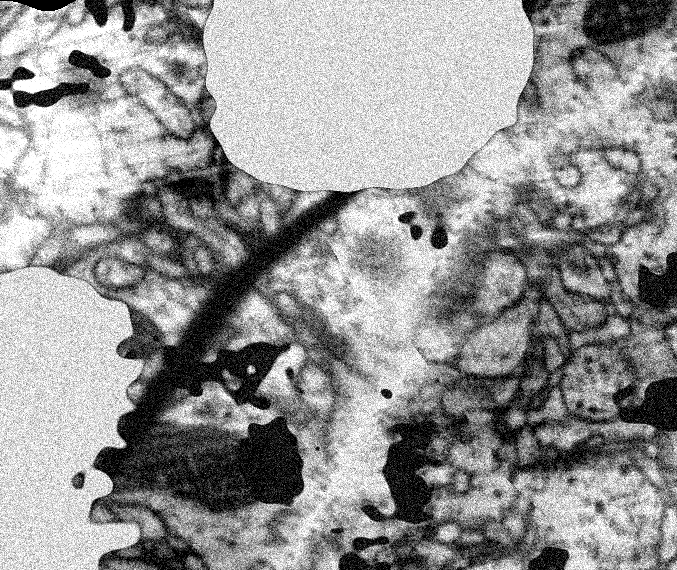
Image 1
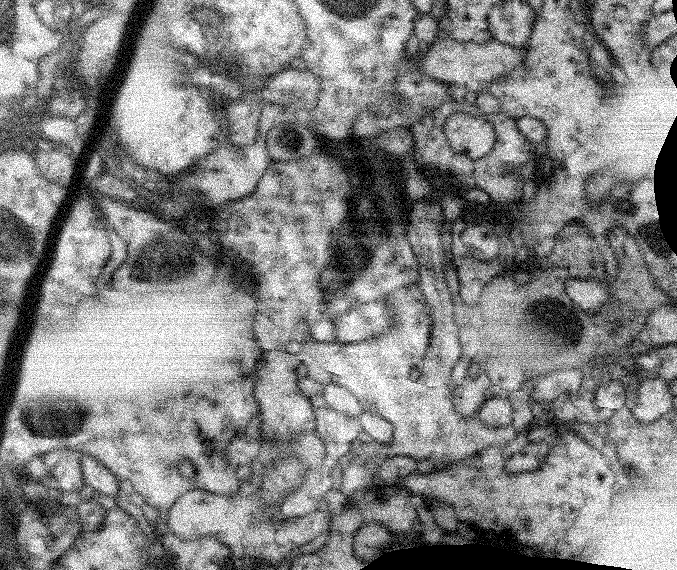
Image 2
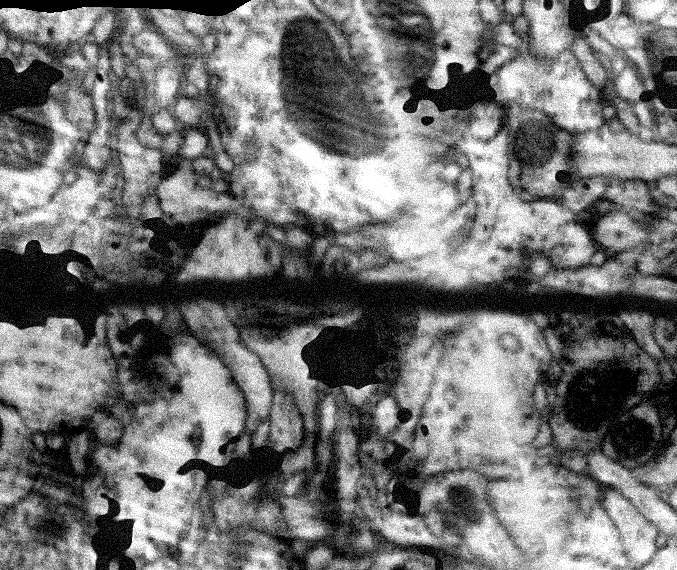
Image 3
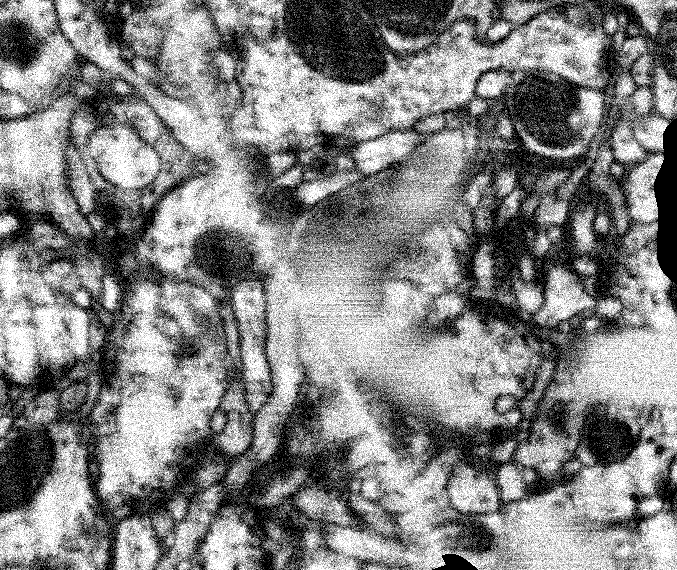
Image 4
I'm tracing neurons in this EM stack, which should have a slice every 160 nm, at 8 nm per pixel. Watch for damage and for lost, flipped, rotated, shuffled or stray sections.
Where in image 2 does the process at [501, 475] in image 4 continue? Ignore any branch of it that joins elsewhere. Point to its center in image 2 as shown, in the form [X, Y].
[548, 515]

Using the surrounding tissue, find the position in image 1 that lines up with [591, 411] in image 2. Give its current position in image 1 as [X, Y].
[643, 439]

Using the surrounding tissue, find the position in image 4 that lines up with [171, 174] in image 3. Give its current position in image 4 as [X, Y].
[180, 104]

